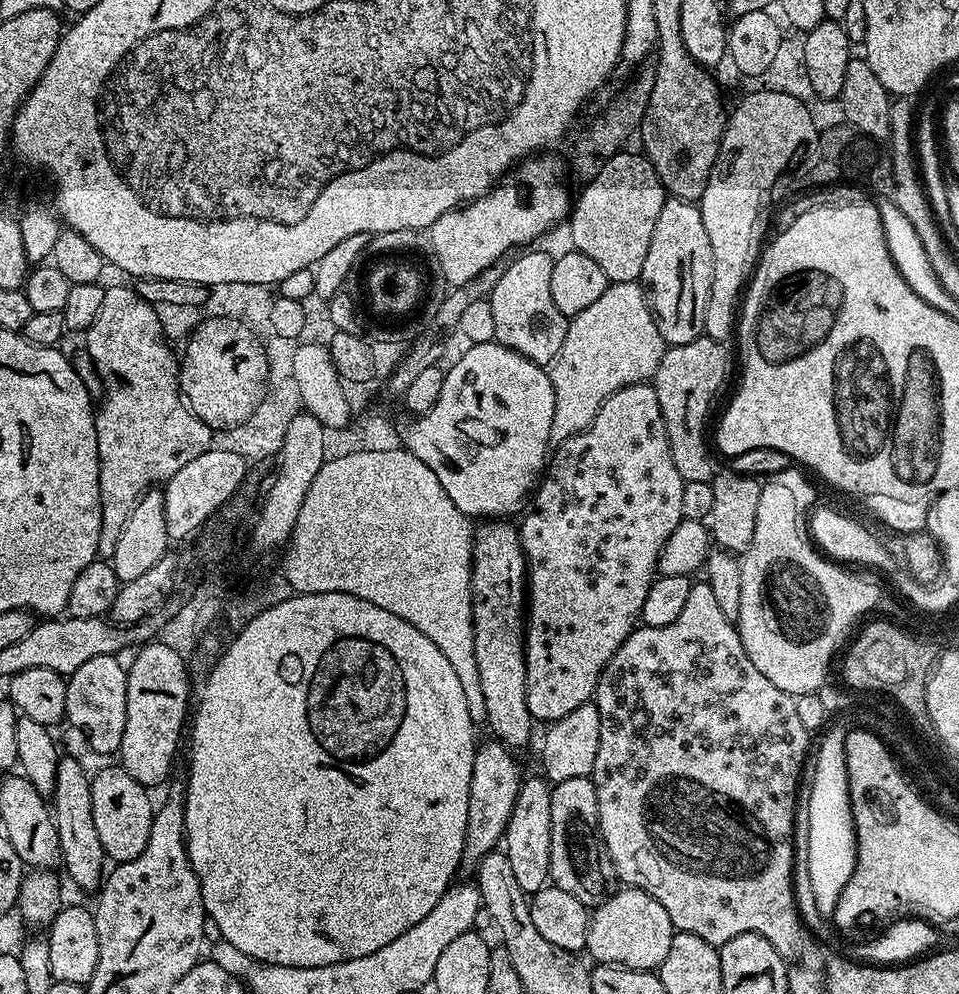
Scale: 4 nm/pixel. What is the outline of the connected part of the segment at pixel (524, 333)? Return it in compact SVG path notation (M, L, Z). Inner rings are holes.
M524 250L515 257L516 261L509 263L505 274L499 279L490 295L490 303L494 310L494 334L495 343L506 346L518 354L525 356L530 362L541 366L551 365L556 359L558 350L562 350L562 338L566 338L568 320L554 306L554 298L550 294L550 270L553 257L544 252L532 252L536 250Z

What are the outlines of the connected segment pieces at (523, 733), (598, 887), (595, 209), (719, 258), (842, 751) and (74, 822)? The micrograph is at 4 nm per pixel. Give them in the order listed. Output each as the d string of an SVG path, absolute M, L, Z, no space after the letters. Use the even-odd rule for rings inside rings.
M496 518L491 522L484 522L481 528L477 527L474 532L474 543L472 545L472 629L474 630L474 658L478 662L478 678L482 681L482 695L486 698L486 724L492 727L492 732L497 741L509 750L524 748L528 739L532 736L534 721L530 710L526 706L526 662L524 661L524 634L526 631L526 565L524 562L524 551L520 545L520 533L515 523L505 522Z
M591 776L566 778L553 787L550 798L550 880L555 887L566 890L566 894L574 894L578 902L589 906L601 904L610 895L608 883L614 880L614 873L600 838L598 794L594 790Z
M628 151L613 154L598 176L580 188L580 197L575 197L566 224L572 235L571 247L593 260L614 284L643 277L650 238L654 238L654 226L666 199L662 182L648 157L639 151Z
M761 91L750 93L733 112L731 109L726 120L724 136L720 139L718 158L710 170L706 190L698 201L702 222L706 222L706 235L710 238L712 251L712 281L710 298L706 302L703 335L721 342L728 342L731 336L733 339L737 331L738 309L758 263L758 248L752 245L752 235L755 234L756 223L760 220L760 203L763 202L764 195L775 186L776 179L781 175L780 180L793 167L792 159L801 151L800 156L808 148L807 144L815 145L818 137L808 113L807 103L791 97L790 94Z
M830 728L819 737L820 745L814 748L815 775L809 794L810 881L815 905L824 918L831 918L834 914L838 894L842 894L842 889L846 887L846 882L850 882L856 869L856 827L852 821L846 774L846 732L845 729Z
M68 754L61 755L58 762L58 774L50 797L50 807L52 816L56 819L62 868L68 871L69 878L78 887L99 889L106 875L106 857L102 842L98 839L98 830L94 827L90 772Z

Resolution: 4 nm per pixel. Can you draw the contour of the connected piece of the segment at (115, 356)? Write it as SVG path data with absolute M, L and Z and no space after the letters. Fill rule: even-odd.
M116 284L105 287L102 294L102 310L98 310L98 318L94 318L94 326L90 326L86 333L88 345L86 351L92 360L93 369L102 381L104 380L104 401L99 401L98 411L96 412L96 437L98 438L98 462L100 469L98 470L98 482L100 483L100 505L102 506L102 531L98 534L98 550L97 557L111 558L114 554L114 546L118 546L118 538L122 534L122 526L126 526L126 518L130 518L130 514L134 510L134 506L138 506L140 497L149 491L153 486L159 485L161 482L167 482L174 474L178 474L178 470L182 470L182 466L186 466L186 462L191 462L193 458L198 458L198 454L207 452L213 447L212 436L213 429L206 426L206 422L202 422L188 407L180 390L180 365L178 356L171 352L169 347L170 341L165 336L161 317L157 305L146 302L146 298L142 298L135 290L135 287L124 284Z

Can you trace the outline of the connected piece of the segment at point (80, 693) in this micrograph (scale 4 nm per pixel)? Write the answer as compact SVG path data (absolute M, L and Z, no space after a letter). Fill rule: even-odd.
M99 656L82 662L78 670L67 677L66 710L67 723L81 728L88 735L88 744L100 756L119 753L122 734L126 730L126 686L128 673L116 656Z

